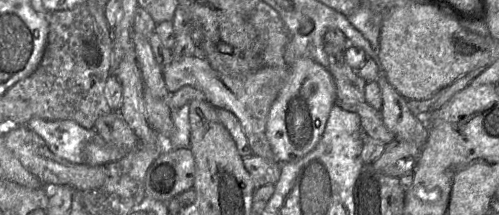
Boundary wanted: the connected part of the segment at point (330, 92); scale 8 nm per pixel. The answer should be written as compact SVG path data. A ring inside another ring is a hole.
M305 57L289 67L286 82L269 111L266 124L266 137L278 162L296 162L315 148L336 99L335 83L328 69Z

